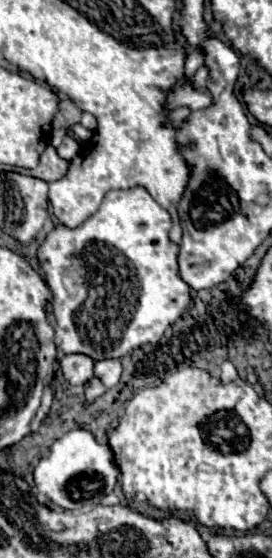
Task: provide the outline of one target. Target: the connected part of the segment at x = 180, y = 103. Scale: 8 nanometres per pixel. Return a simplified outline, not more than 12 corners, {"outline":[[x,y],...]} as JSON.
{"outline":[[188,83],[168,95],[166,109],[208,109],[210,95],[198,93]]}

